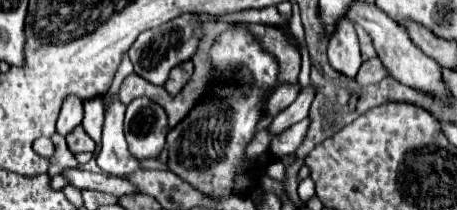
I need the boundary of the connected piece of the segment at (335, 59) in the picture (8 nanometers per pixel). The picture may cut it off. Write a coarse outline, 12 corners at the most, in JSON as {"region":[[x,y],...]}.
{"region":[[339,22],[327,48],[329,66],[353,78],[361,66],[359,40]]}

